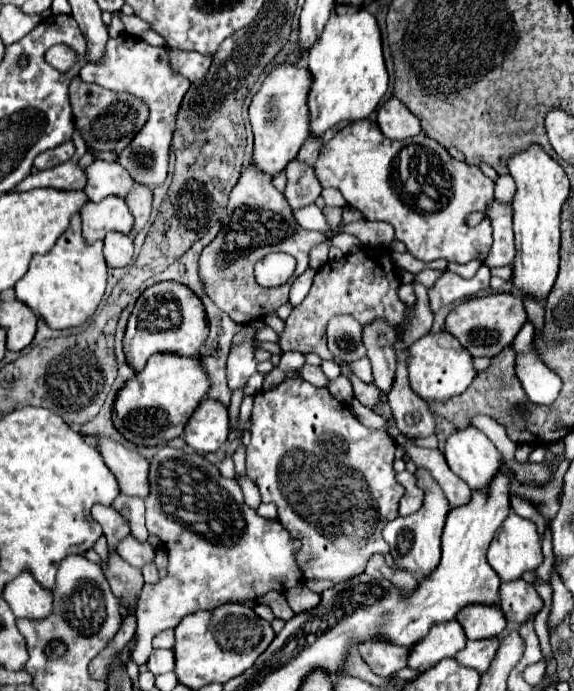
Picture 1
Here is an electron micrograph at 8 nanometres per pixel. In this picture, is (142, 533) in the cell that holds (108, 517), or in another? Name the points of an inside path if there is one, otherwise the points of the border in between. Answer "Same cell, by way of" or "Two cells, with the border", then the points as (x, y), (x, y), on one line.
Two cells, with the border (111, 505), (122, 514), (123, 519), (127, 520), (131, 534)

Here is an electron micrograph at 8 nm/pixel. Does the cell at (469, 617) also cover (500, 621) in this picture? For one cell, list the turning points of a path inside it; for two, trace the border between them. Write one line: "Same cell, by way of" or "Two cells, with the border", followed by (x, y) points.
Same cell, by way of (485, 618)

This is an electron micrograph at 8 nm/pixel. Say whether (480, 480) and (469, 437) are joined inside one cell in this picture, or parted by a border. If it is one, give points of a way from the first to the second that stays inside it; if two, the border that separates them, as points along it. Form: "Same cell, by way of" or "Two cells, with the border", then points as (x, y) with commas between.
Same cell, by way of (483, 477)

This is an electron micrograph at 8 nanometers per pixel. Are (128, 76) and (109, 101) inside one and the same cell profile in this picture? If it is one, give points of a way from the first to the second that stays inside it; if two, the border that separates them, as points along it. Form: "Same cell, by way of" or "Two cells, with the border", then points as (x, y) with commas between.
Two cells, with the border (80, 75), (84, 82), (96, 83), (111, 91), (125, 92), (137, 96), (149, 107), (149, 115)

